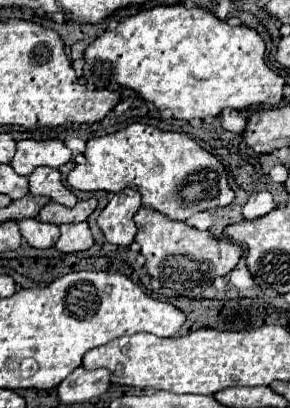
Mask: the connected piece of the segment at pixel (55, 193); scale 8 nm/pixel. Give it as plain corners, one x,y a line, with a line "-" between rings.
36,167
30,173
30,193
32,195
46,195
64,207
74,207
78,203
76,195
62,185
58,169

